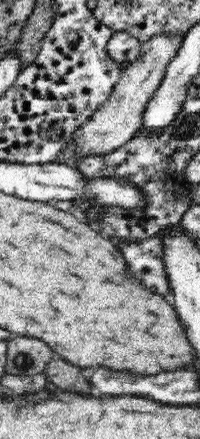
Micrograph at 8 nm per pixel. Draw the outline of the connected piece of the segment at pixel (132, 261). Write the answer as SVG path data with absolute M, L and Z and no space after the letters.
M165 228L144 241L134 243L124 243L119 239L116 241L116 247L122 252L126 263L134 267L134 271L138 271L138 275L142 275L142 279L154 287L154 291L162 291L162 295L166 295L166 289L169 291L162 262L161 241L164 232Z

